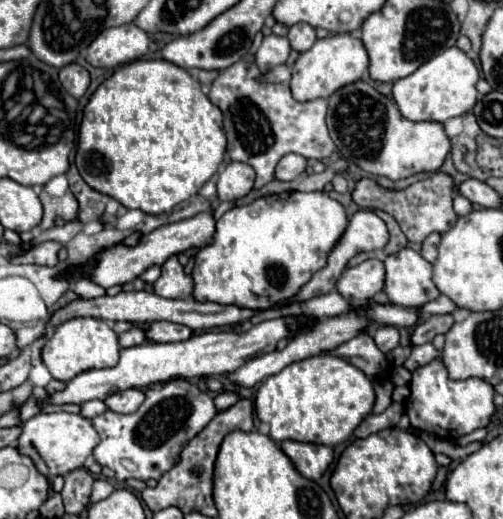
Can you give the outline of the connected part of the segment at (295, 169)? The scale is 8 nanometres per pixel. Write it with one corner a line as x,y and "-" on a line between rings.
287,154
275,166
275,180
295,180
307,168
307,160
299,154

